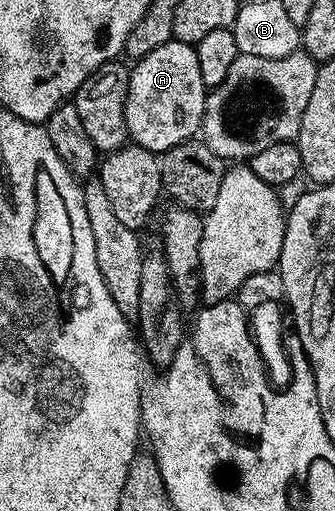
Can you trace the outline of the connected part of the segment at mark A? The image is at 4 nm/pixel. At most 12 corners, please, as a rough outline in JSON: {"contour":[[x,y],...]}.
{"contour":[[170,39],[130,73],[125,121],[162,153],[200,134],[209,88]]}

